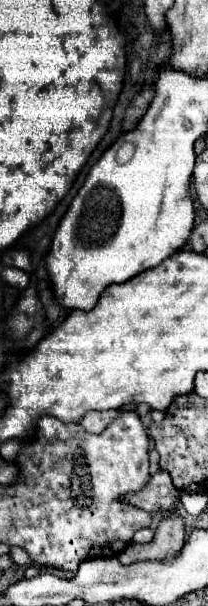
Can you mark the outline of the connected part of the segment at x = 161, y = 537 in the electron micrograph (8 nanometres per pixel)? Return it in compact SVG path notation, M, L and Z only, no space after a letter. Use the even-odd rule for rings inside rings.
M173 511L161 519L159 529L155 531L155 537L151 543L147 543L147 545L131 543L117 557L125 565L131 565L133 561L165 559L165 557L177 555L181 551L183 543L185 543L185 523L183 523L183 517Z

